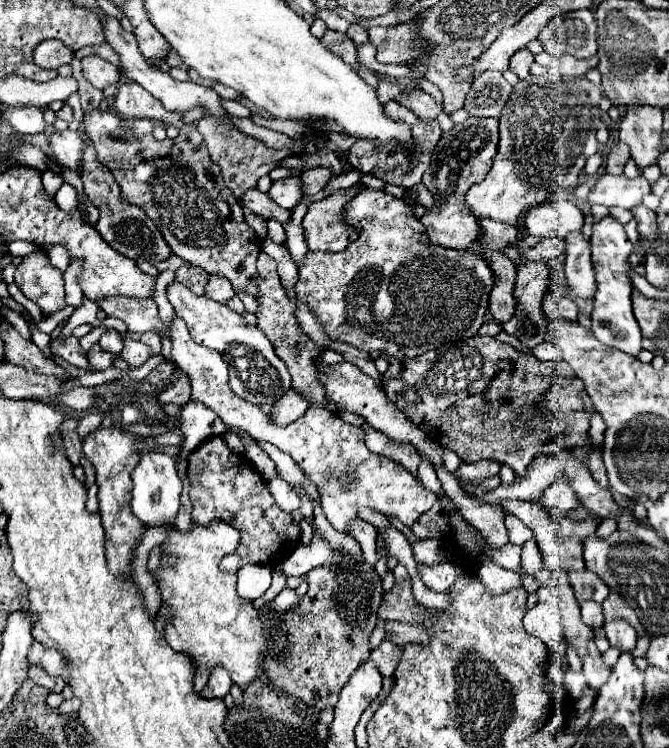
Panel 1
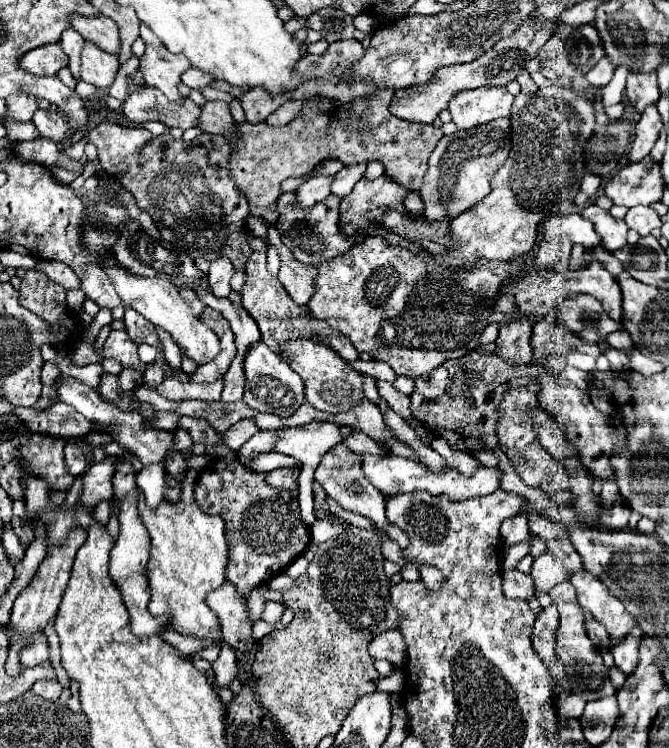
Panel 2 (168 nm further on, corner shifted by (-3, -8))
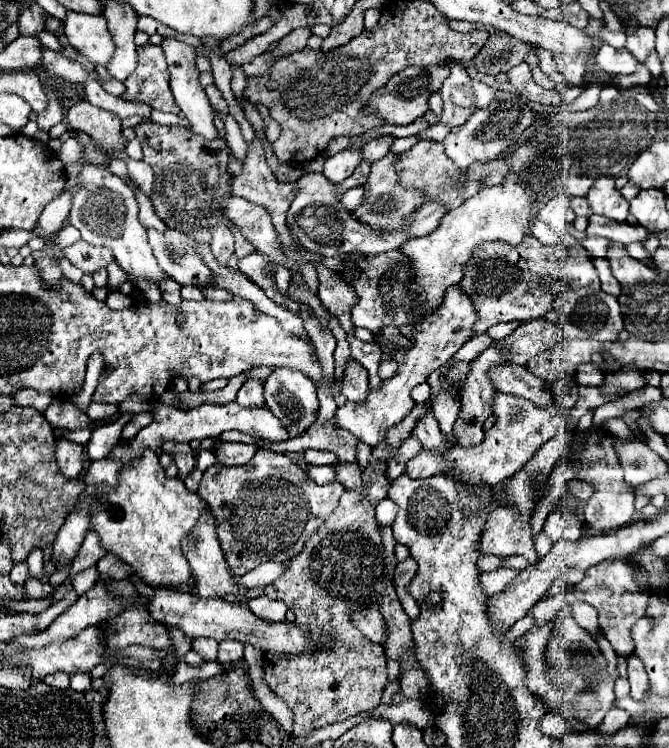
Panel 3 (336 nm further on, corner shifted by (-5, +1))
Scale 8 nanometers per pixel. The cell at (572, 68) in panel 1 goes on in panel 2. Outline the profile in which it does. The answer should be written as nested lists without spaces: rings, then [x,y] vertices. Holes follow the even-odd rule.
[[[604,57],[604,59],[600,59],[600,63],[594,69],[588,71],[588,75],[590,75],[588,83],[592,87],[604,87],[612,79],[612,73],[614,73],[614,65],[610,65],[608,59]]]

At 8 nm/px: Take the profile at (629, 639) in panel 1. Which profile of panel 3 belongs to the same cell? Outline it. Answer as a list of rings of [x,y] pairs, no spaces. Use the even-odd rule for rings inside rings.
[[[632,654],[627,657],[627,673],[628,678],[630,678],[630,686],[632,686],[632,698],[634,700],[644,700],[650,684],[648,684],[648,674],[644,668],[643,662],[636,656]]]

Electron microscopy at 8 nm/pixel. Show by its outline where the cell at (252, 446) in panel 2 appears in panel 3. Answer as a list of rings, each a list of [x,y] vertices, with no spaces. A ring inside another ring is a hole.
[[[222,442],[216,448],[216,460],[222,466],[242,466],[246,462],[250,462],[256,454],[256,446],[254,444],[242,444],[242,442]]]

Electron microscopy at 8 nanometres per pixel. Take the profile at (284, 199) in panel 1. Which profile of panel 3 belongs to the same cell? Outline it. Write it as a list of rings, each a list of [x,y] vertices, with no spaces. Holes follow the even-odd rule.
[[[342,150],[342,152],[336,152],[334,156],[326,158],[326,164],[324,164],[324,176],[334,182],[334,184],[340,184],[344,182],[354,170],[356,166],[362,162],[362,150]]]

